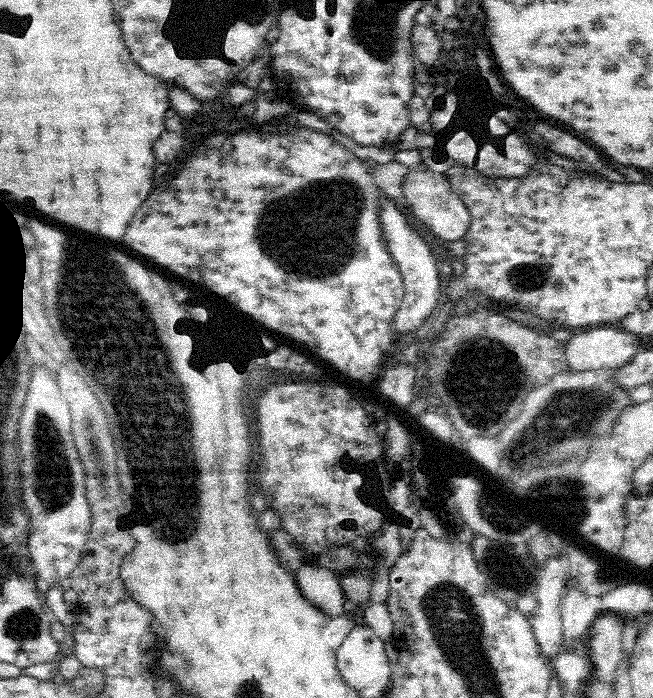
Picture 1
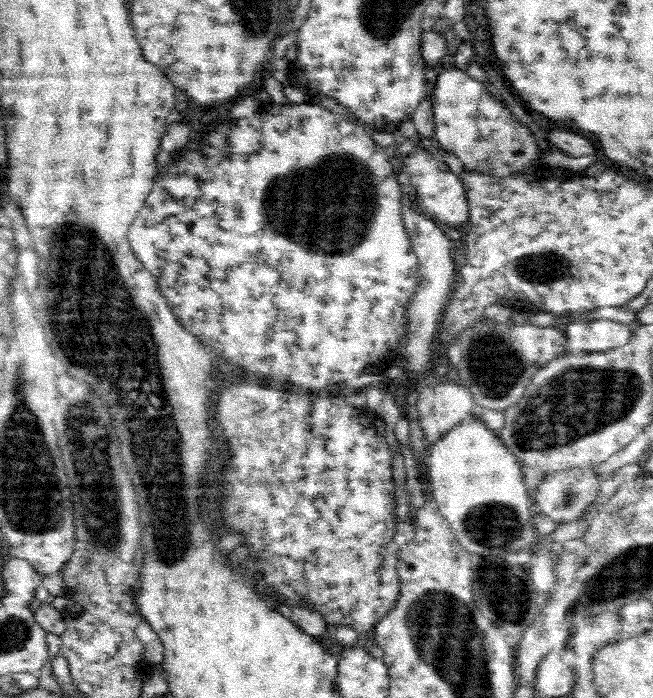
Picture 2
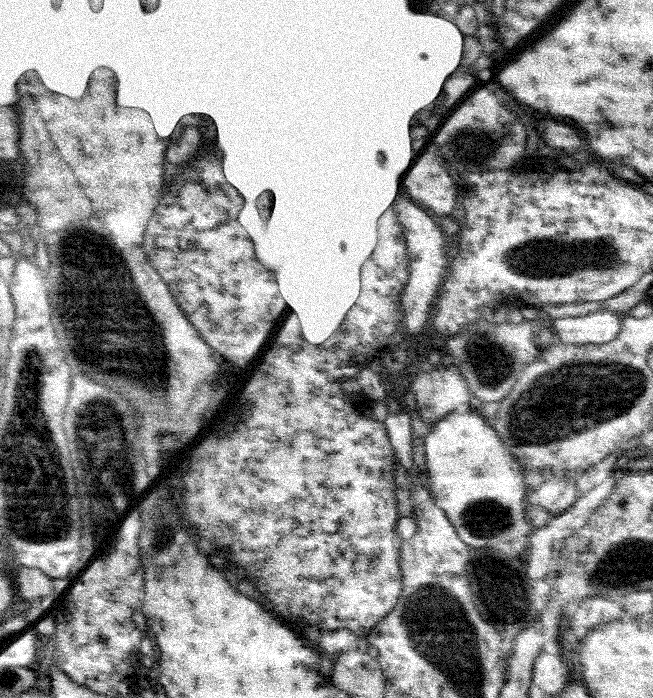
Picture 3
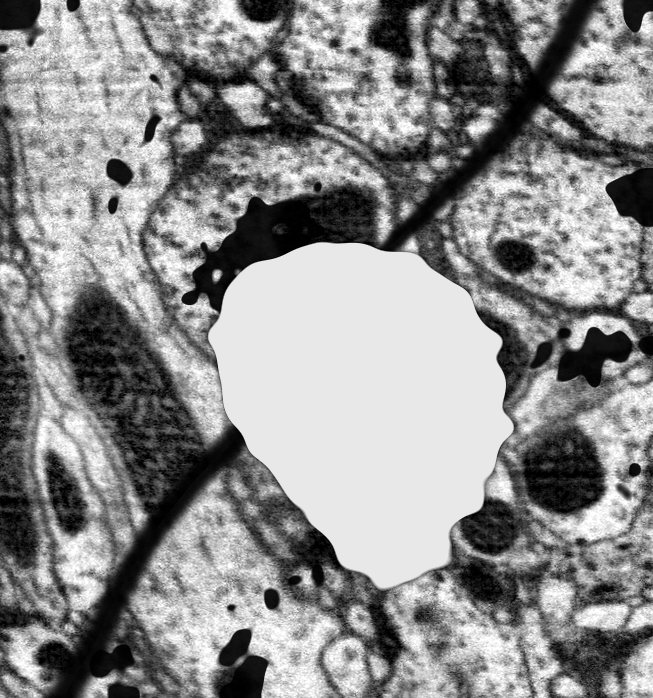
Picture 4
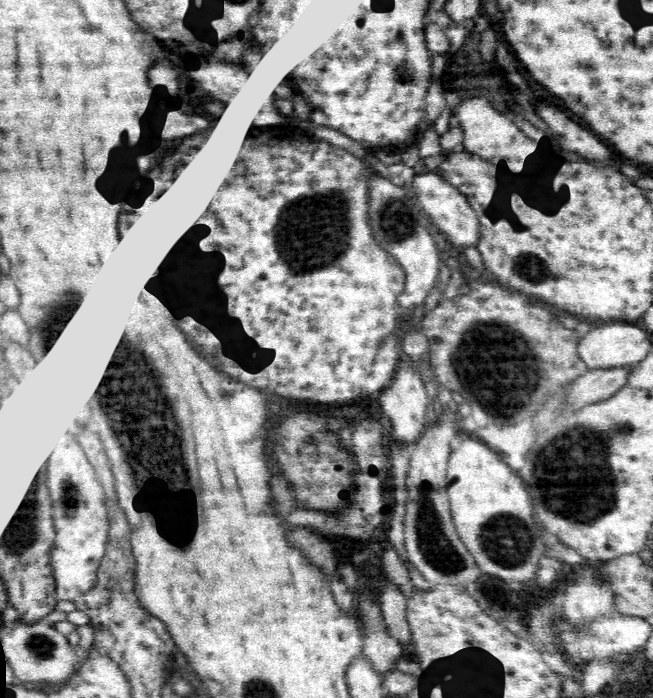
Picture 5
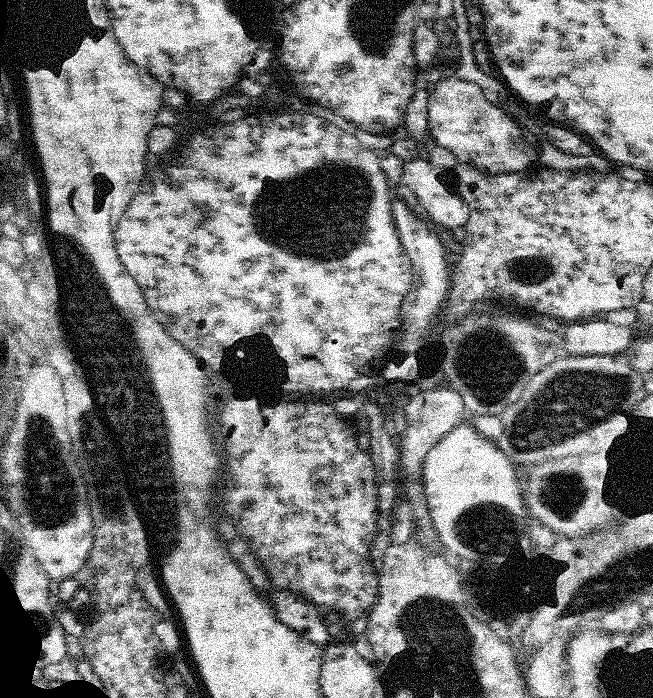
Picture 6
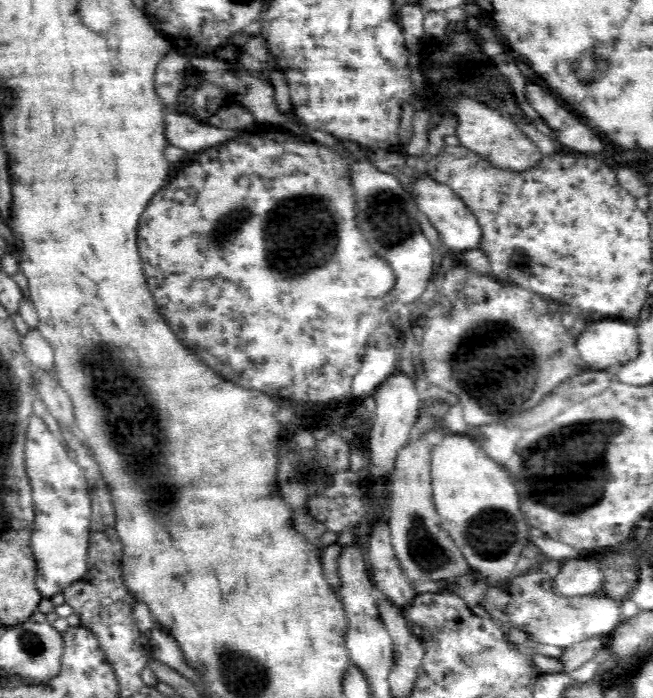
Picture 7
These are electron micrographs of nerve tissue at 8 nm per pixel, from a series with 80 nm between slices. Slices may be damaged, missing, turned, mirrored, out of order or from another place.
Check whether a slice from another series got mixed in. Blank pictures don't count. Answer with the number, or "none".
none

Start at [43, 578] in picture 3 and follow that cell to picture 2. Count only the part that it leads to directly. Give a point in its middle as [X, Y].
[8, 640]

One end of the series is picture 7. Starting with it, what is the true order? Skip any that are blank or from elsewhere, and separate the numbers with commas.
7, 5, 4, 1, 6, 2, 3

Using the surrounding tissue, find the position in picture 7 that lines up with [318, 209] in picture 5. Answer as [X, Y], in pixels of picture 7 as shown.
[312, 205]

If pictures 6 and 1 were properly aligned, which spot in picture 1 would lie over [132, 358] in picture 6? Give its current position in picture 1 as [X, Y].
[154, 337]

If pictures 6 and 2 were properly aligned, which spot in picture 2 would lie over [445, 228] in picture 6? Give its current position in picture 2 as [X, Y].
[449, 227]

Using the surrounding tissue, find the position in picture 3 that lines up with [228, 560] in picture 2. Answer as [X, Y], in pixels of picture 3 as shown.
[219, 552]

